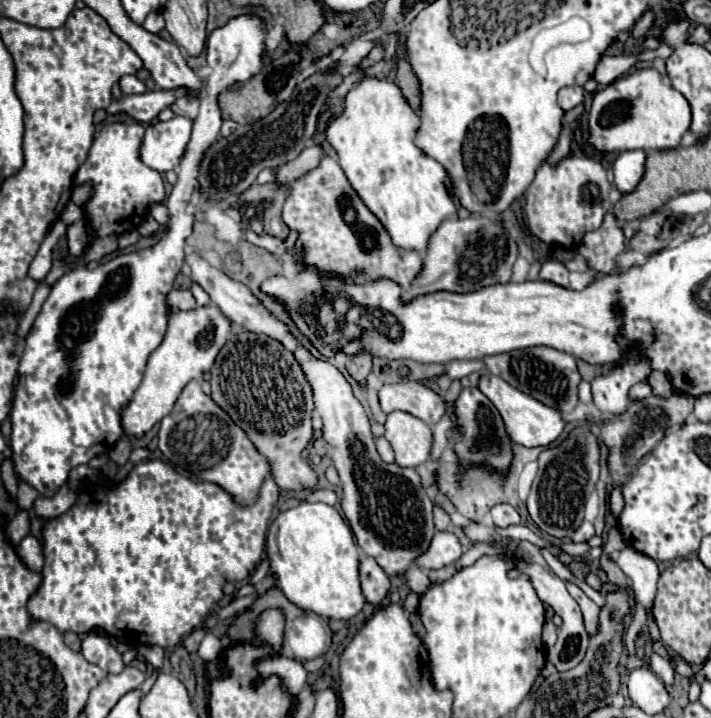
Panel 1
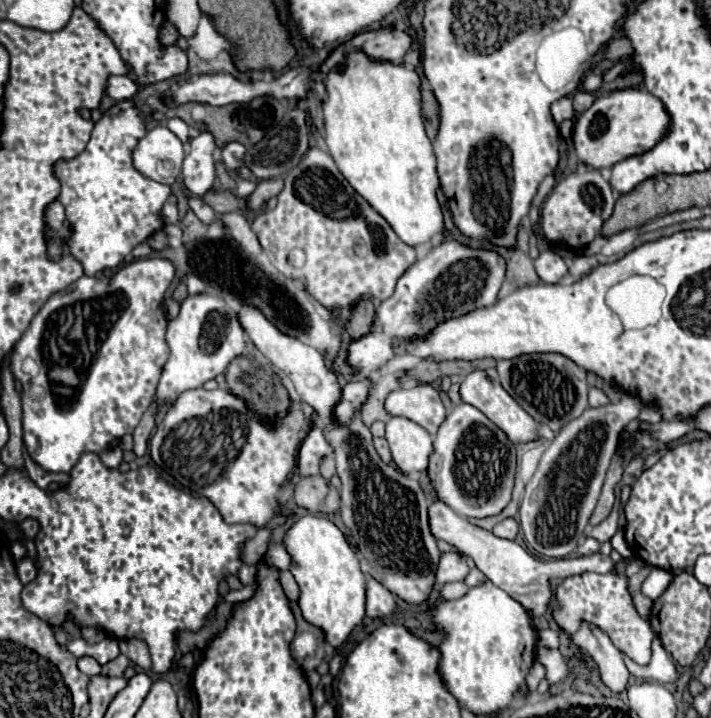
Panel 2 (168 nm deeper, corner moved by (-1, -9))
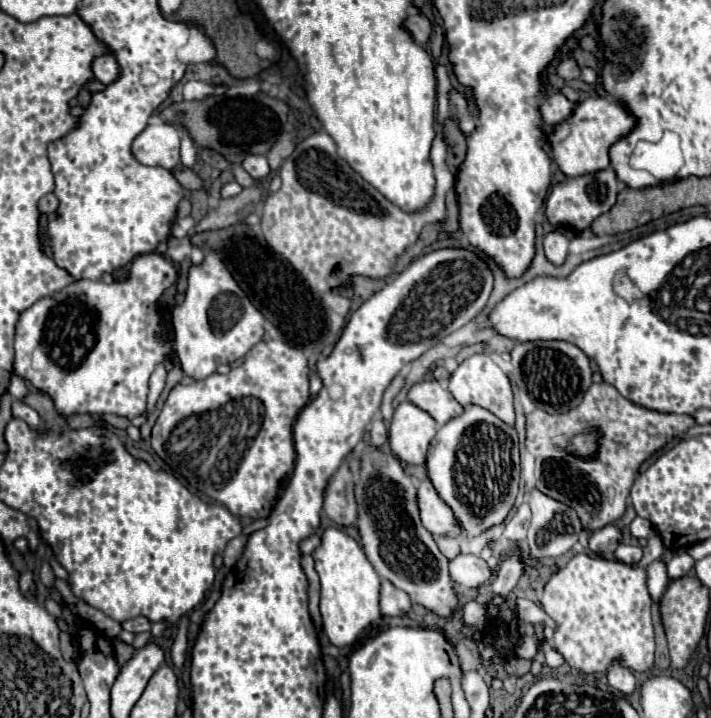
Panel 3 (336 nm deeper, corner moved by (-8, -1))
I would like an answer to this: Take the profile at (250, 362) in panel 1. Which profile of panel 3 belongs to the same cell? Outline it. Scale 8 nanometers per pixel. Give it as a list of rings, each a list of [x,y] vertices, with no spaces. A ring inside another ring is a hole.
[[[345,463],[327,481],[323,493],[323,511],[337,525],[353,525],[357,519],[357,505],[353,497],[353,475]]]

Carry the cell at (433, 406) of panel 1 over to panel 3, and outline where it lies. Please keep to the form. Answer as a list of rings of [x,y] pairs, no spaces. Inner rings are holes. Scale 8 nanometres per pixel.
[[[425,379],[415,383],[409,389],[407,399],[419,409],[427,411],[439,425],[445,425],[449,419],[463,413],[463,407],[455,401],[451,391],[437,379]]]

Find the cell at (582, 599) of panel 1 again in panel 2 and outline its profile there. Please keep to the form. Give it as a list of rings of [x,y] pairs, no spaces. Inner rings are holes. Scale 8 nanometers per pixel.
[[[584,623],[580,631],[570,637],[570,641],[580,649],[586,649],[586,653],[596,661],[600,679],[610,691],[622,693],[626,689],[630,673],[624,665],[622,653],[614,647],[608,635],[604,635],[598,627]]]

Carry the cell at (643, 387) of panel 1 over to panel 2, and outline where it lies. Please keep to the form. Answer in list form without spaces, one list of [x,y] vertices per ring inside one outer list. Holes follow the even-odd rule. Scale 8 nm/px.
[[[624,393],[618,403],[596,409],[588,407],[578,419],[572,419],[558,431],[544,451],[534,477],[528,481],[520,505],[520,527],[534,553],[560,559],[576,551],[578,539],[584,535],[584,527],[600,497],[610,459],[618,447],[620,431],[638,417],[640,409],[642,403],[630,399],[630,393]]]

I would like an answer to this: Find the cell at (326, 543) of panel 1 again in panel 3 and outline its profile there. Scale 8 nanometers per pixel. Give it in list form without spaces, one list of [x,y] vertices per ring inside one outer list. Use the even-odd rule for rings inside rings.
[[[327,527],[321,531],[321,545],[313,551],[315,571],[321,579],[321,601],[319,611],[323,619],[323,631],[335,647],[351,645],[359,633],[375,619],[379,613],[379,575],[367,561],[361,545],[337,527]]]

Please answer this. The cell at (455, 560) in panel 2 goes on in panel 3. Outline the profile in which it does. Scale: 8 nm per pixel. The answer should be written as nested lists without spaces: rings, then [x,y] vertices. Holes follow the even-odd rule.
[[[457,555],[449,561],[449,573],[455,583],[461,583],[465,587],[475,589],[481,583],[487,583],[491,579],[491,571],[487,563],[481,557],[475,555]]]

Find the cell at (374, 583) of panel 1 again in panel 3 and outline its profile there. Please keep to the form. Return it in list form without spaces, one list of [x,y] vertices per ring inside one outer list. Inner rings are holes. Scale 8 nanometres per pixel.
[[[381,579],[381,615],[405,615],[411,609],[409,595],[401,589],[397,589],[391,581]]]

